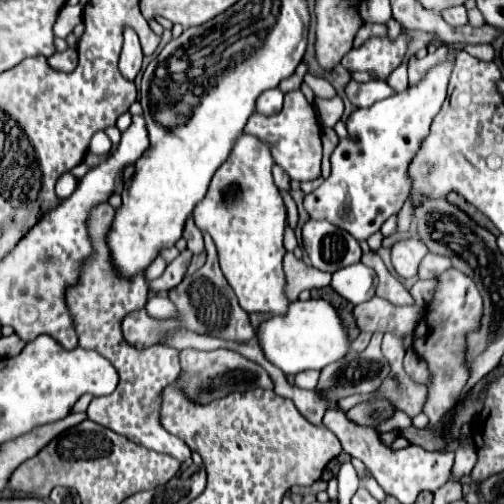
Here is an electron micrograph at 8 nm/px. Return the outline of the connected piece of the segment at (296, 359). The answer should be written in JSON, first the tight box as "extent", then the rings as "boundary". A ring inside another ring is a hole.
{"extent":[257,300,347,374],"boundary":[[[295,300],[283,316],[271,316],[257,328],[257,340],[263,356],[281,368],[285,374],[297,374],[303,370],[321,370],[323,366],[337,362],[347,354],[347,332],[337,316],[337,310],[325,300]]]}

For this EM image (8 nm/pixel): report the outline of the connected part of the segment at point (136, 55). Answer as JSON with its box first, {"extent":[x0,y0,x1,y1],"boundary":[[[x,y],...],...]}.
{"extent":[119,28,143,80],"boundary":[[[125,28],[125,42],[119,58],[119,72],[123,74],[123,78],[135,80],[135,76],[141,70],[141,62],[143,62],[143,52],[139,46],[139,38],[133,30]]]}

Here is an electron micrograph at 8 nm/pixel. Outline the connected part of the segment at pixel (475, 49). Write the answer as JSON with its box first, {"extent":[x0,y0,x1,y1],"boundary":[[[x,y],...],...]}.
{"extent":[465,44,493,62],"boundary":[[[477,44],[477,46],[467,46],[465,50],[467,50],[467,52],[469,52],[471,56],[479,58],[479,60],[485,60],[485,62],[493,60],[493,48],[491,48],[489,44]]]}

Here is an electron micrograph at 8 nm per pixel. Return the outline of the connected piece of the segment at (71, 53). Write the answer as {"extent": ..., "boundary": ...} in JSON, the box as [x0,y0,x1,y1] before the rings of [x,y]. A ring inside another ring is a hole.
{"extent":[49,48,77,72],"boundary":[[[67,48],[65,52],[55,52],[55,54],[49,58],[49,64],[51,64],[55,70],[71,72],[71,70],[75,70],[75,66],[77,66],[77,50],[75,50],[75,48]]]}

